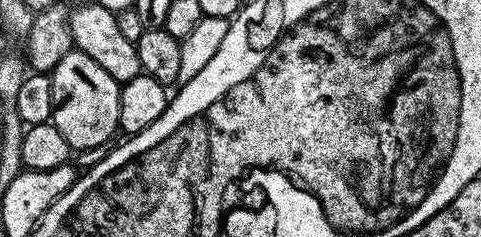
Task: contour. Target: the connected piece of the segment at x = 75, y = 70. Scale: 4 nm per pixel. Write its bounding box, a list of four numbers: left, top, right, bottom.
[51,49,121,152]

